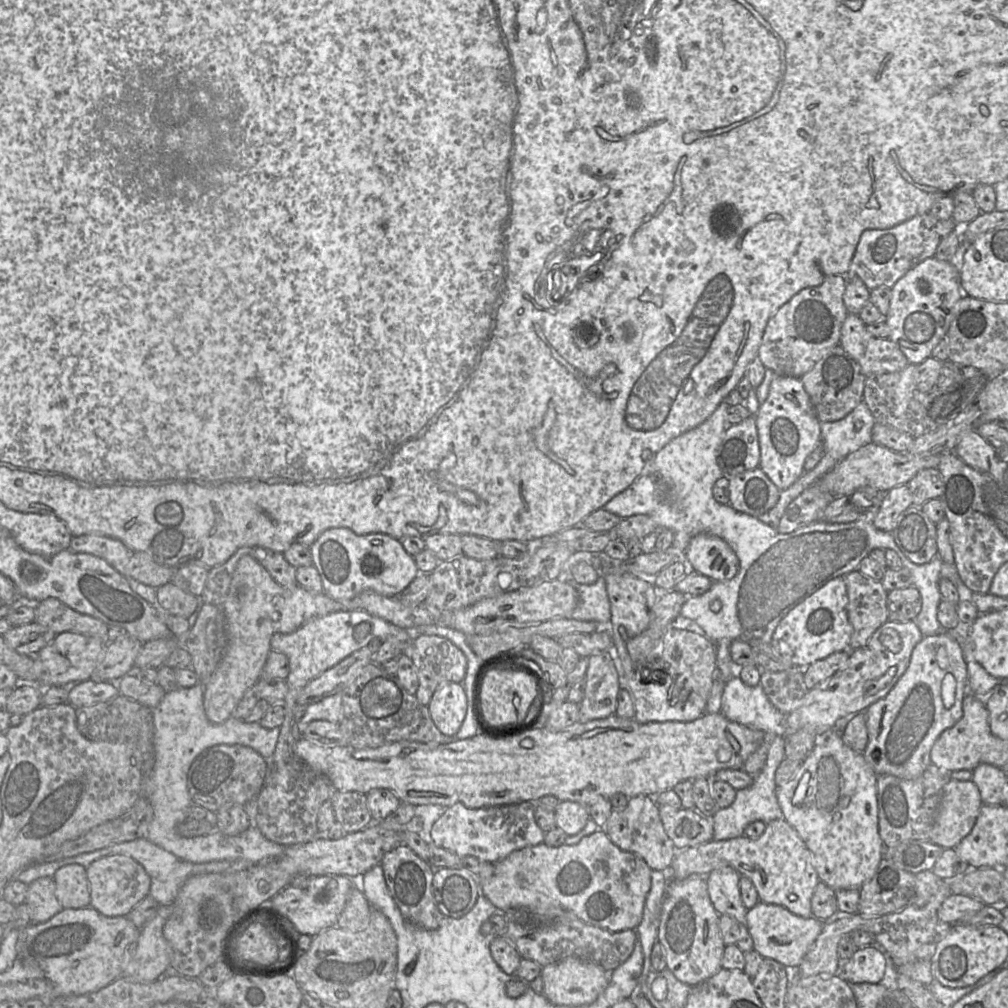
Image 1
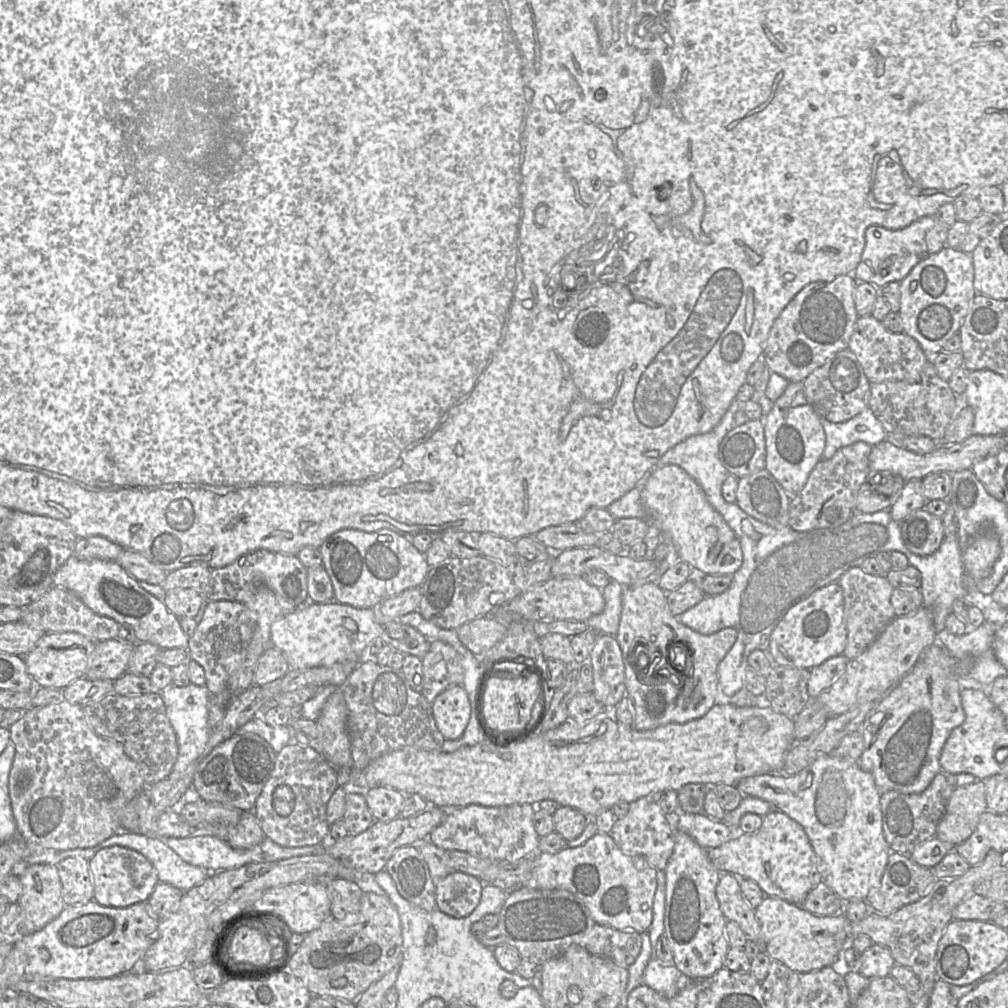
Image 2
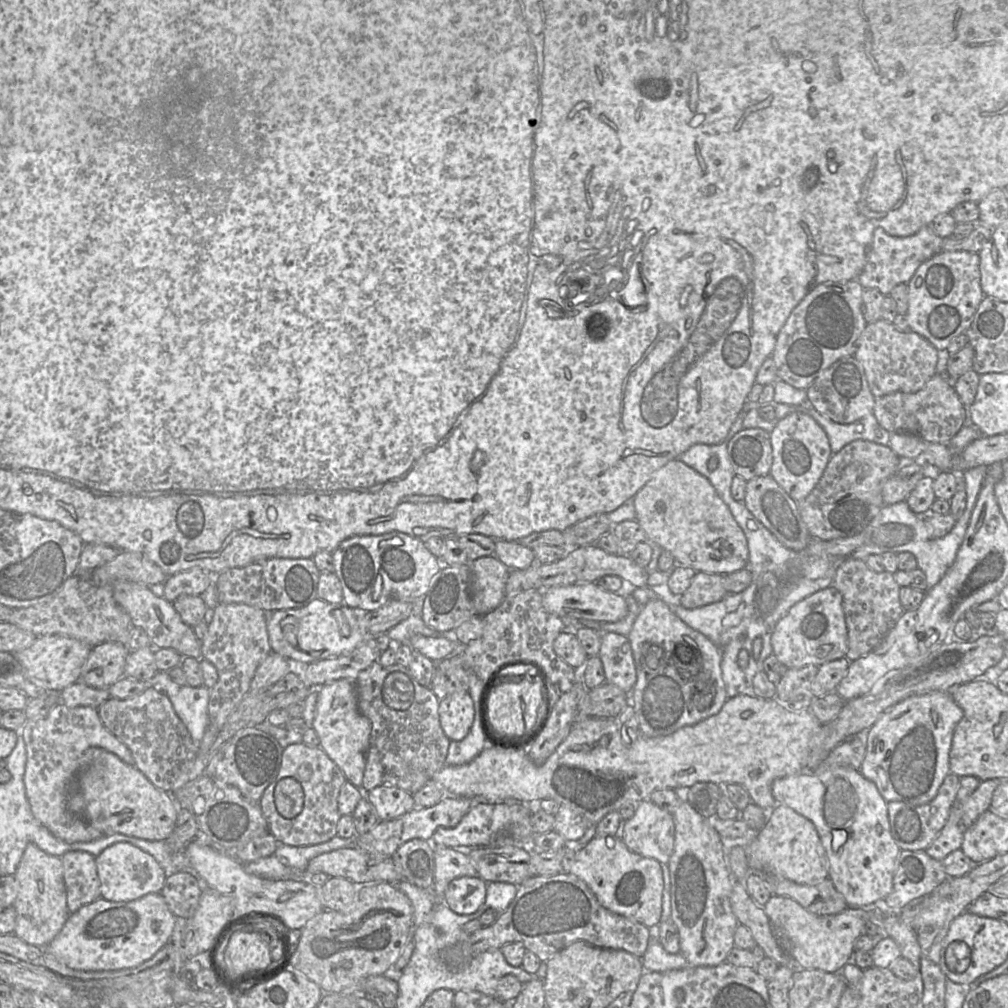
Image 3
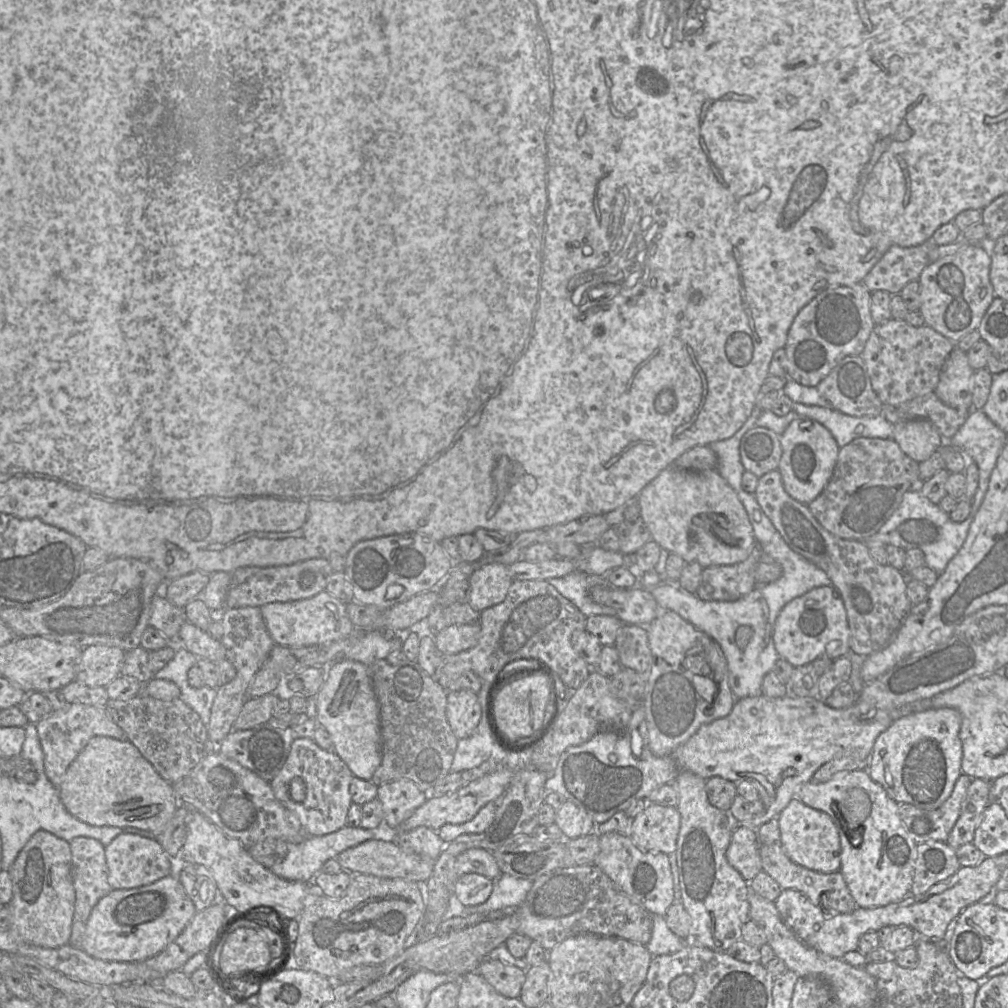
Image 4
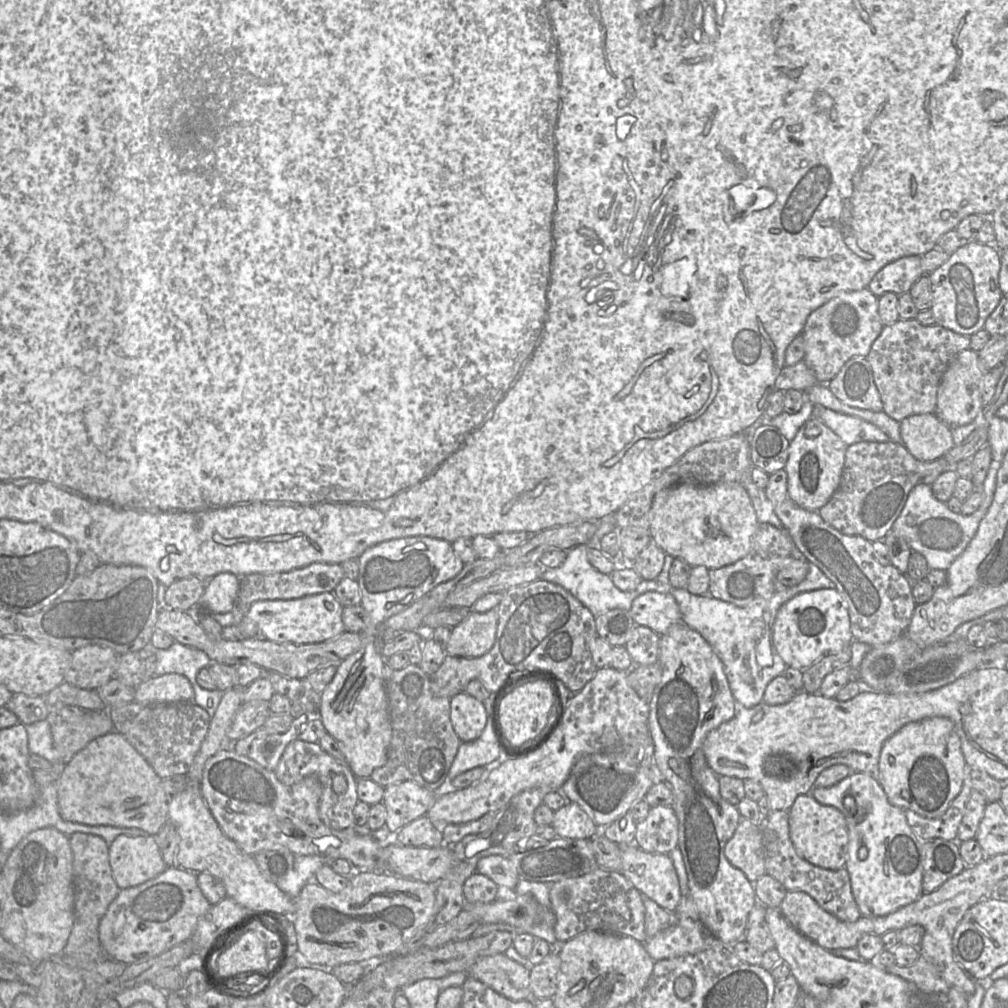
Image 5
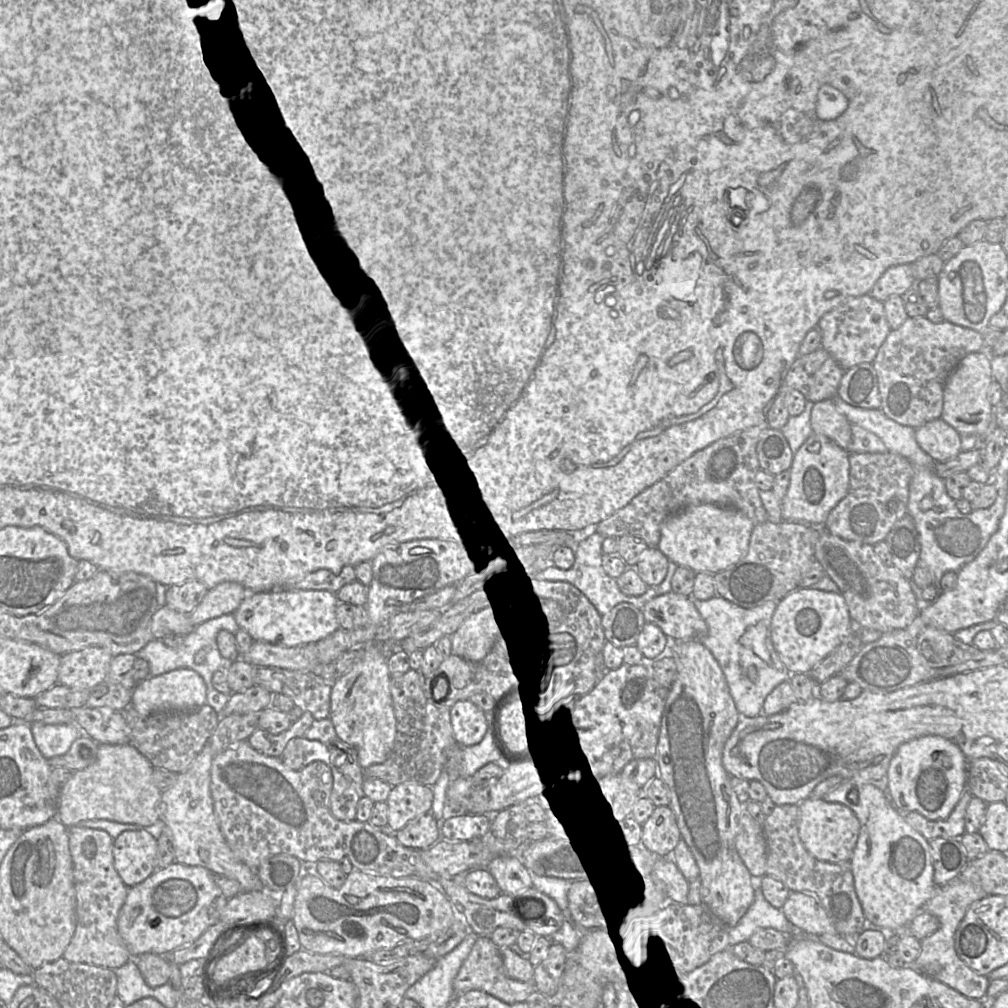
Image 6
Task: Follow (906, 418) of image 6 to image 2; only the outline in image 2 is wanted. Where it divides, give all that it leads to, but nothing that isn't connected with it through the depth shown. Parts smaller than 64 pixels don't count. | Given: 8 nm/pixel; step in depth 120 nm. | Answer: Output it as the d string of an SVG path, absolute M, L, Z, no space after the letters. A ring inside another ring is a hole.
M873 316L859 317L855 323L848 349L855 355L871 384L890 380L919 382L921 371L929 361L919 343L906 333L893 333Z

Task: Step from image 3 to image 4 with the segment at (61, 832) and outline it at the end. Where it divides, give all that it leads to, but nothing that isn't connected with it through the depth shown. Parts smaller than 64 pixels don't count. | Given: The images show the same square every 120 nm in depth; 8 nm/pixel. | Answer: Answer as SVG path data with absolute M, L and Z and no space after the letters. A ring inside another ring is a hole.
M70 704L61 710L53 711L35 725L44 756L44 772L56 788L59 788L69 765L93 737L128 740L125 732L111 719L105 708L85 704Z

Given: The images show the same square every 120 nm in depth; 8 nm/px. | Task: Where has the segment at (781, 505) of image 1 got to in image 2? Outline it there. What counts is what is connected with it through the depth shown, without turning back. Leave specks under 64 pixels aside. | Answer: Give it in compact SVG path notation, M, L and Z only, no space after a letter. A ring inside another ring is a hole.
M869 406L845 422L833 423L820 417L820 423L826 436L823 460L832 458L840 448L858 441L875 446L886 440L888 434Z

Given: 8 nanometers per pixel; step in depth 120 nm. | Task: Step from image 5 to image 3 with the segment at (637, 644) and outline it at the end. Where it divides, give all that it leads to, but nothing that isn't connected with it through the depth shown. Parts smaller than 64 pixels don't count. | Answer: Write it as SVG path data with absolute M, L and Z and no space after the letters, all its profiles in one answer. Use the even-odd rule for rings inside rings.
M614 632L602 633L598 657L603 665L605 681L631 693L637 674L628 637Z

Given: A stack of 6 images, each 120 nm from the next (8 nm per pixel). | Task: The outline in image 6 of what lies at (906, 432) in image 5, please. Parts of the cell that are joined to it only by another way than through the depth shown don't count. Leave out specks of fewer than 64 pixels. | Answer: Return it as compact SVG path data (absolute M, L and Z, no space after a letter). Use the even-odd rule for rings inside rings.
M941 418L915 428L919 446L936 462L954 458L961 451L961 434Z

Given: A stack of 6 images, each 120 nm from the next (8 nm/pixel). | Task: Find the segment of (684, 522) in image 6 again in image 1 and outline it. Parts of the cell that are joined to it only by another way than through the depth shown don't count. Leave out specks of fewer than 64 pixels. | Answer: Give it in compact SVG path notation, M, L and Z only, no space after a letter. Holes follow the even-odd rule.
M700 533L689 542L685 557L696 572L713 582L730 580L739 571L739 560L733 549L723 539Z

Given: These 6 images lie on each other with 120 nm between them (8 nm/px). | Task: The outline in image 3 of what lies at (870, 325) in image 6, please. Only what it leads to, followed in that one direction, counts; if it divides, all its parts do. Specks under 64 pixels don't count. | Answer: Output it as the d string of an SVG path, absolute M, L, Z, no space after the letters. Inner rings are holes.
M857 279L825 282L809 291L791 311L779 331L772 357L777 379L806 390L833 363L854 356L857 341L867 325L862 312L864 287Z

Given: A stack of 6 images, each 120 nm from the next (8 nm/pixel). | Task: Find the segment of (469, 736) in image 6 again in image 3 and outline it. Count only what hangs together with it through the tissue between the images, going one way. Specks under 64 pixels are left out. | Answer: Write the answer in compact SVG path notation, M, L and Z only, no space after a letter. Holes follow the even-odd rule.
M456 691L439 703L441 727L450 740L460 741L470 731L475 718L474 703L468 691Z

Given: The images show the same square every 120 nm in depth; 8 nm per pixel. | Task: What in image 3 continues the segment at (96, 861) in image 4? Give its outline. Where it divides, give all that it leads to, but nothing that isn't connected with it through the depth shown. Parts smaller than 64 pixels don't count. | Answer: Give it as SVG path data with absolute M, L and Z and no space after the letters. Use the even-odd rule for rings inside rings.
M69 851L61 857L70 914L101 897L95 858L85 851Z

